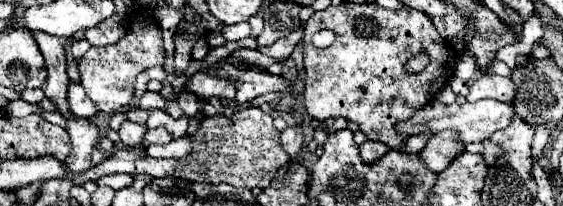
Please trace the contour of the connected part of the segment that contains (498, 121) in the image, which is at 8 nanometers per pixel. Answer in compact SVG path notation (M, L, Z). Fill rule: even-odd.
M431 100L429 104L425 104L425 108L419 108L409 120L397 124L397 132L407 134L407 136L417 136L417 134L427 134L427 132L437 134L443 130L453 130L453 132L457 132L457 136L463 144L483 142L493 132L509 126L513 114L515 114L513 104L503 104L497 100L479 100L473 104L465 102L465 104L449 104L449 106L445 106L437 100Z

